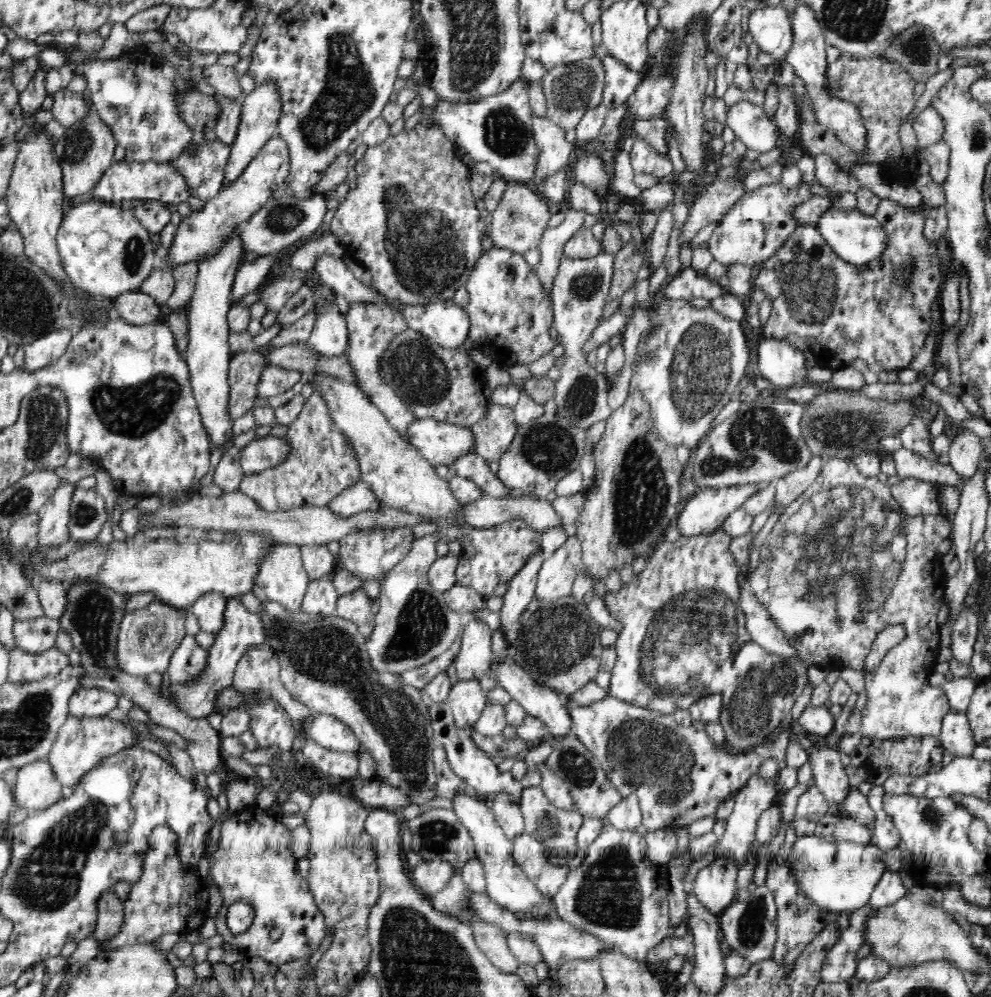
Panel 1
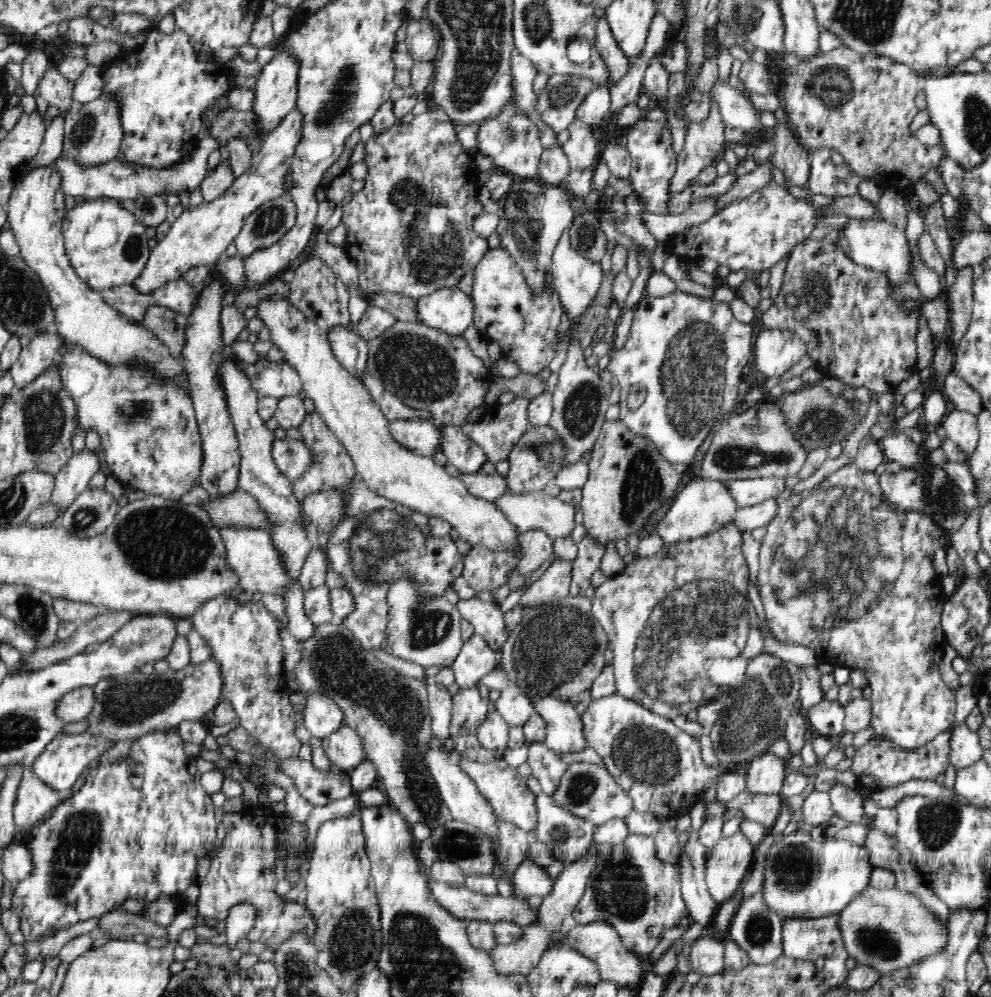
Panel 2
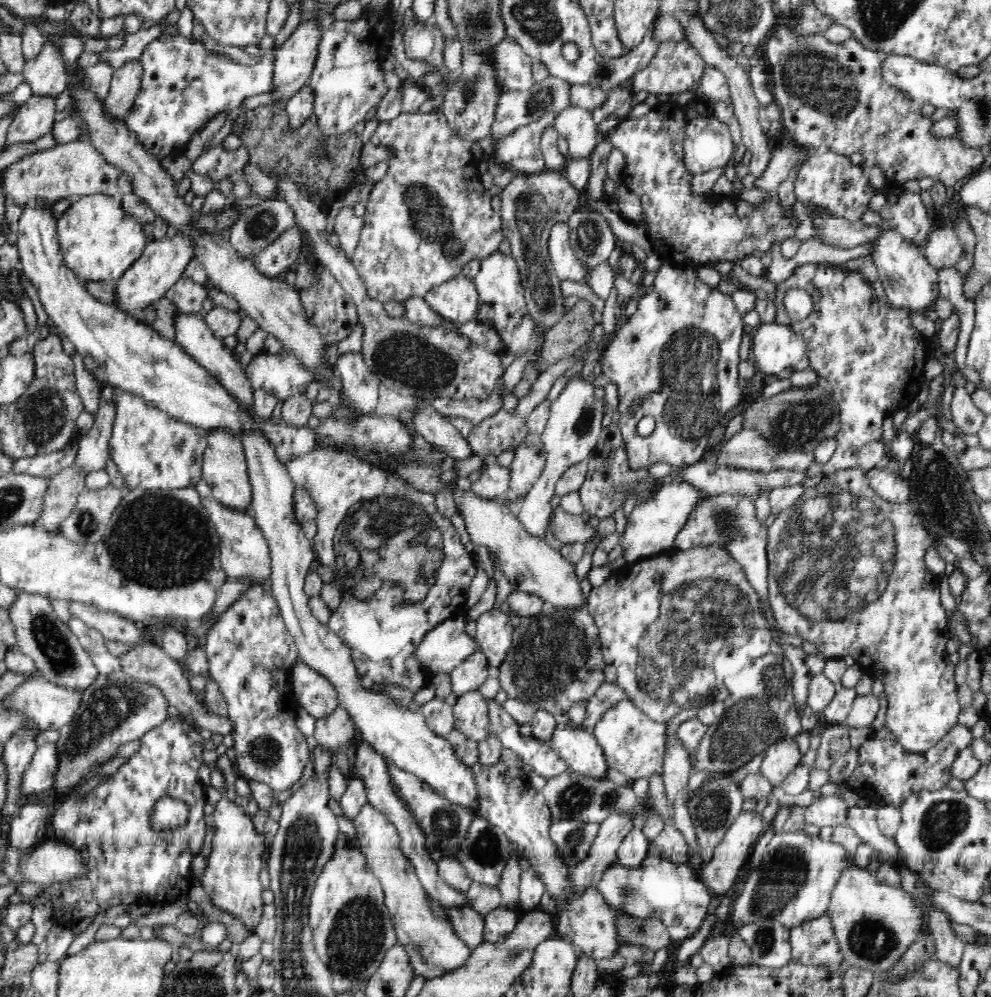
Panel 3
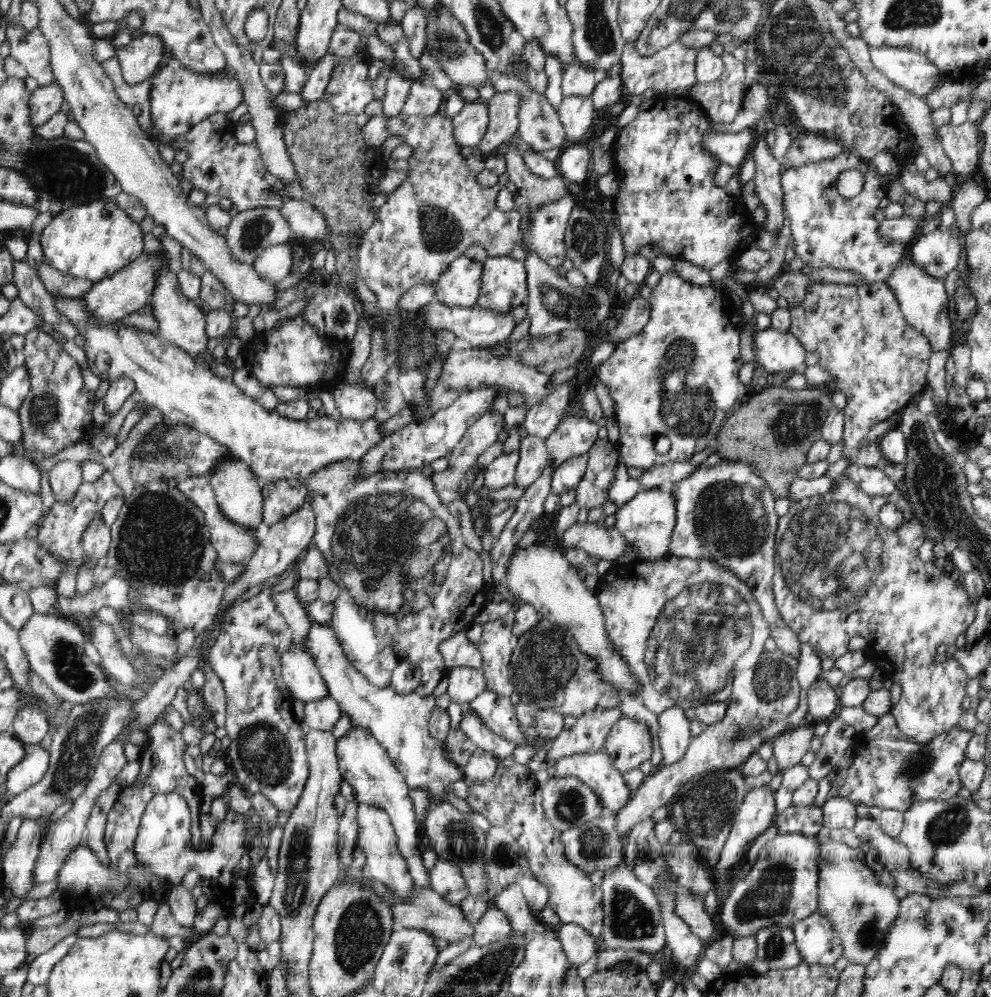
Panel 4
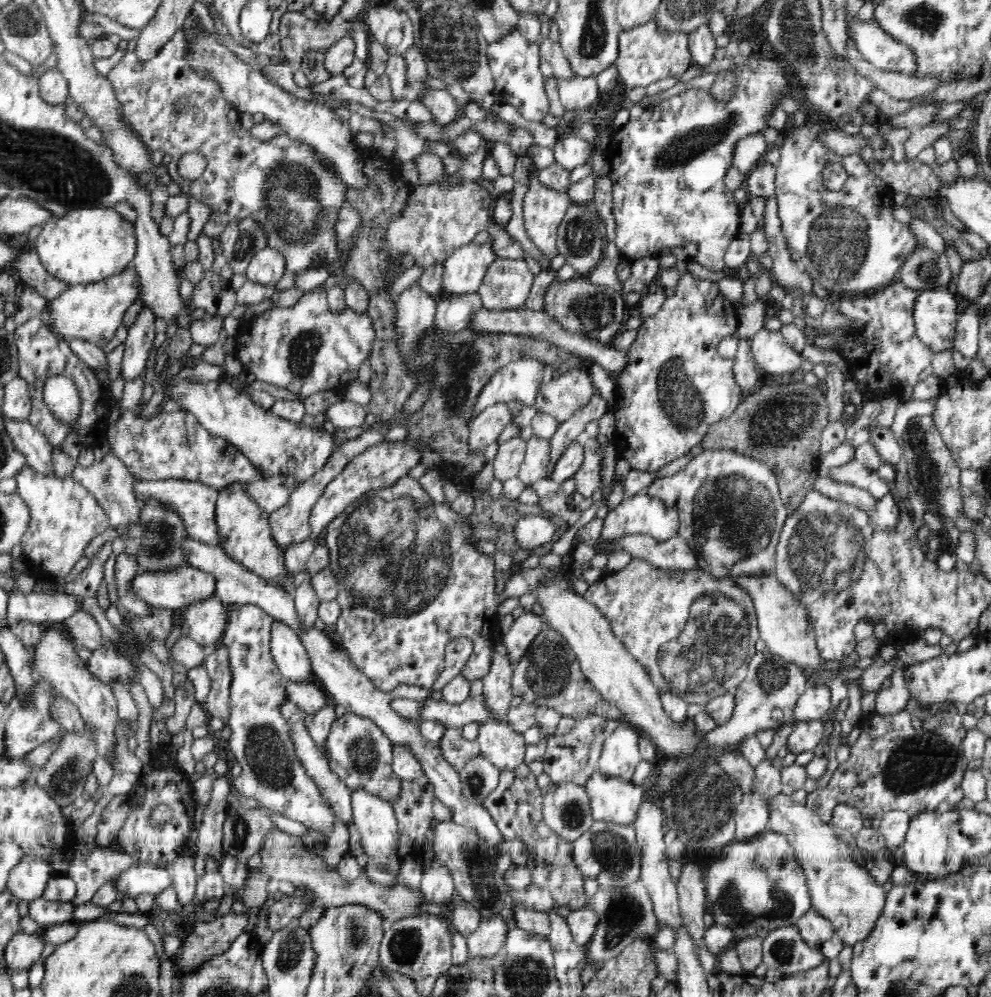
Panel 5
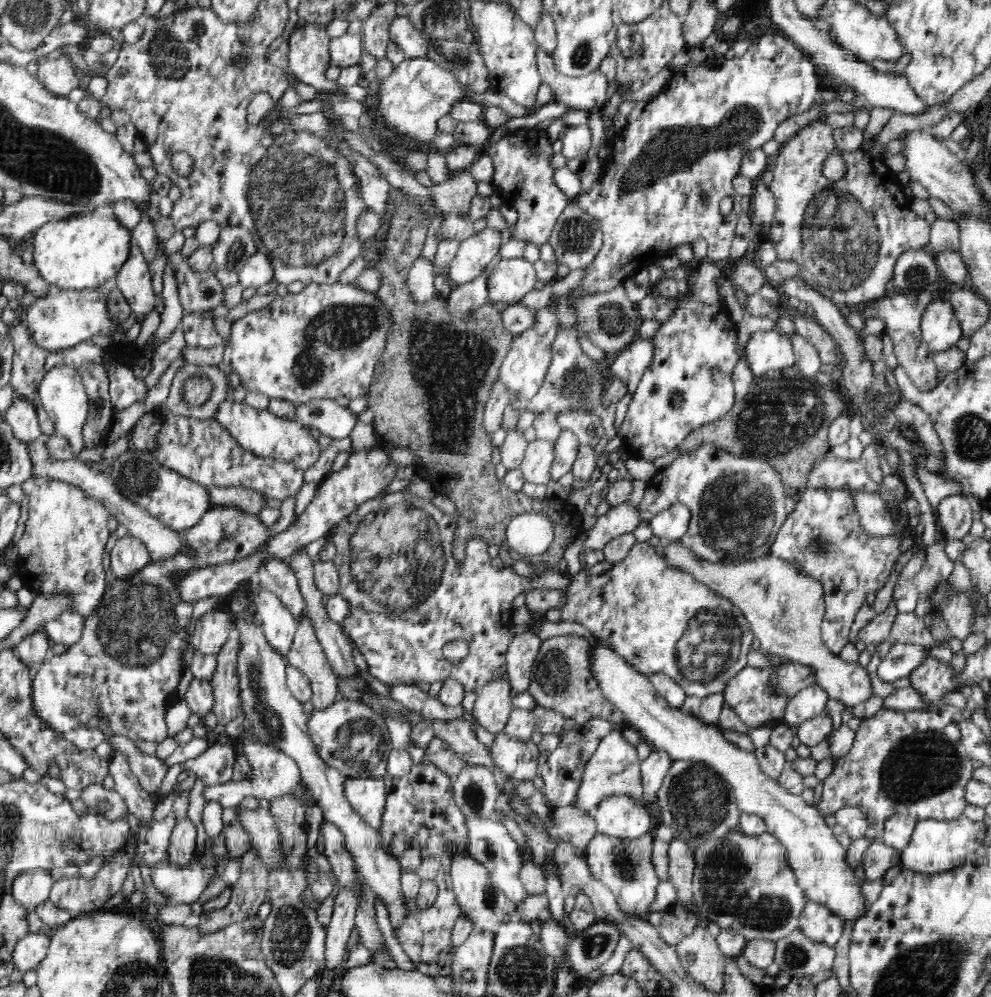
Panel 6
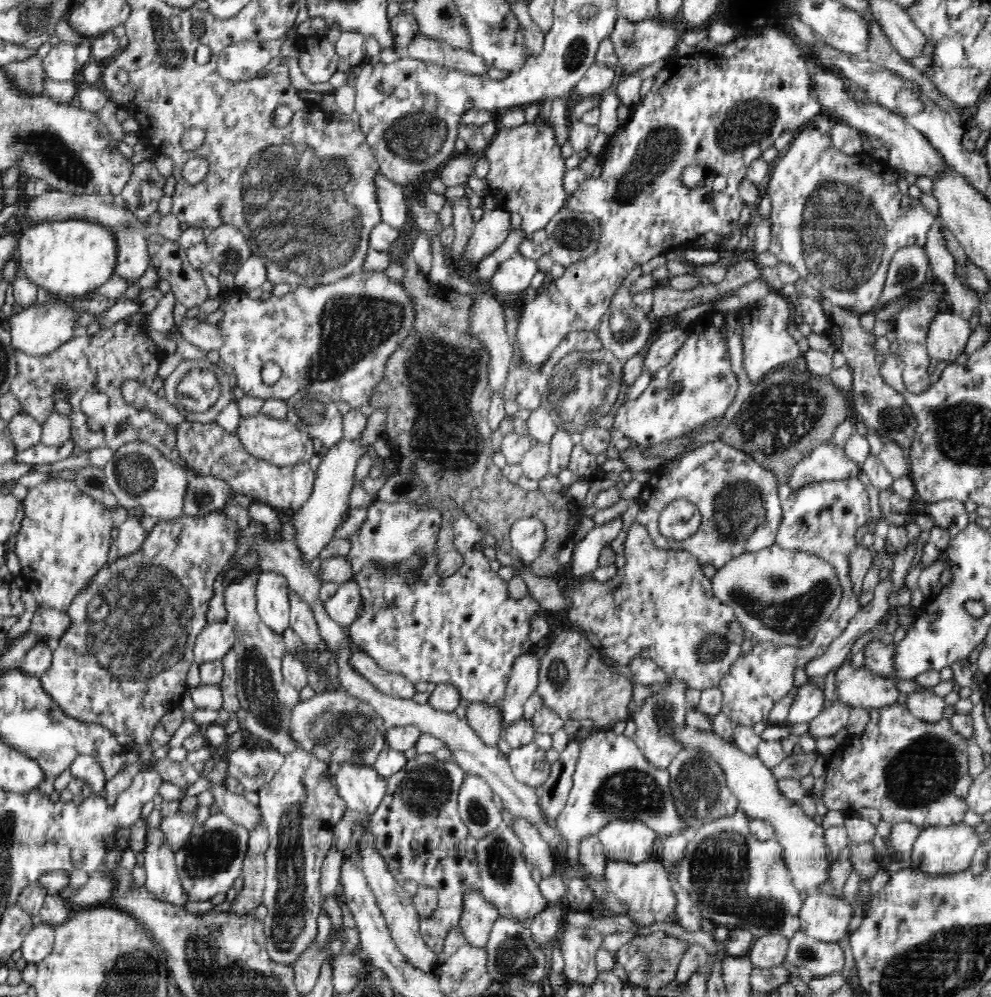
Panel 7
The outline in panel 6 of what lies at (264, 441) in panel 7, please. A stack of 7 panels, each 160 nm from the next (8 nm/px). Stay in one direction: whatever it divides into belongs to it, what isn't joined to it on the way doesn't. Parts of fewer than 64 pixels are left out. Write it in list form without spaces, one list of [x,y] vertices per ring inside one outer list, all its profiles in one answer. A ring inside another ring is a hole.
[[[224,399],[223,403],[219,404],[214,419],[237,440],[242,448],[258,457],[288,461],[304,471],[320,458],[322,452],[320,444],[309,429],[298,420],[289,421],[268,410],[252,408],[246,404],[246,401],[235,402],[234,399]]]

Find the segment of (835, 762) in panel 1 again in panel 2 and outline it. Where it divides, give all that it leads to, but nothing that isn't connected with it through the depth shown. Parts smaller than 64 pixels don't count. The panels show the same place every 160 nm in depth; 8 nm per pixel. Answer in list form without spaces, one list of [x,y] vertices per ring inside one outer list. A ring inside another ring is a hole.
[[[836,783],[828,793],[837,816],[847,822],[864,824],[866,816],[858,789],[853,790],[843,783]]]

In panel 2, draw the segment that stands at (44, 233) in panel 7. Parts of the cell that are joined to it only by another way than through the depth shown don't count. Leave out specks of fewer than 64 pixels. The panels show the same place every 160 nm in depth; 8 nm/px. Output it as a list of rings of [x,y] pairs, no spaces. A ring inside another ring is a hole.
[[[90,199],[80,200],[75,208],[67,210],[61,231],[66,254],[78,276],[100,292],[104,288],[132,285],[140,276],[151,250],[146,227],[116,199]]]

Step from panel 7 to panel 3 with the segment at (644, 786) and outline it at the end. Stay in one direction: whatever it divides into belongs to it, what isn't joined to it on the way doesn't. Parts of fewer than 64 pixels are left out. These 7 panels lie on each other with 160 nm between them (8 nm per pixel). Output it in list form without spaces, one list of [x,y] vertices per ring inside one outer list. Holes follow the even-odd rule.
[[[627,697],[619,700],[600,717],[600,720],[594,725],[592,733],[606,757],[609,768],[616,768],[618,772],[622,772],[626,778],[630,778],[632,784],[640,778],[649,780],[650,776],[654,776],[654,774],[658,776],[663,774],[662,764],[664,764],[666,740],[668,740],[668,737],[666,737],[666,723],[653,721]]]

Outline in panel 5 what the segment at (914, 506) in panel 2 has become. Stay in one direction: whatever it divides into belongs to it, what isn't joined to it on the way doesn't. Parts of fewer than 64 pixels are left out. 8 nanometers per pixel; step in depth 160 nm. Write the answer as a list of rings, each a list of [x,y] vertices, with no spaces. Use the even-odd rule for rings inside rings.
[[[855,458],[842,466],[828,469],[825,474],[836,481],[863,488],[875,494],[878,499],[881,499],[889,491],[886,481],[880,478],[876,470],[868,468]]]

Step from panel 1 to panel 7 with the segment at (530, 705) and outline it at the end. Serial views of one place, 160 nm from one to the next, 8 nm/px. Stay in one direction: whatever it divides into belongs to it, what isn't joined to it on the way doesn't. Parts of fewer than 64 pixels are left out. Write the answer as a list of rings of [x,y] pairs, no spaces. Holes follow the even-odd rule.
[[[614,820],[597,835],[607,859],[638,864],[658,857],[658,834],[638,820]]]

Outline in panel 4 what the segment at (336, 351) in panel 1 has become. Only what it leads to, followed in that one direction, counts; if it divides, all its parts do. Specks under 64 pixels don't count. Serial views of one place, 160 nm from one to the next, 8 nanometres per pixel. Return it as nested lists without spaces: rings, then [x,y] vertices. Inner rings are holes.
[[[362,381],[358,384],[346,382],[346,384],[338,384],[332,391],[341,418],[365,421],[374,416],[378,399],[374,395],[373,387],[364,385]]]

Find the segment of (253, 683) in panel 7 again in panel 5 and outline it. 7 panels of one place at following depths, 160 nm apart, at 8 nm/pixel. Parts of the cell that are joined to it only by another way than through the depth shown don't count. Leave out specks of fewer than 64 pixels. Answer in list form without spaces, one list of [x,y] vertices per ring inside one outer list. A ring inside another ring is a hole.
[[[288,698],[284,700],[284,704],[278,706],[278,710],[282,711],[282,718],[286,721],[286,726],[290,727],[290,740],[294,743],[297,757],[302,761],[302,766],[306,769],[306,774],[310,775],[312,781],[316,783],[321,795],[326,797],[326,801],[328,801],[329,807],[334,811],[336,819],[346,824],[346,826],[354,824],[354,814],[352,813],[351,807],[352,791],[330,768],[326,756],[322,754],[321,748],[317,747],[313,737],[310,736],[306,724],[304,724],[304,718],[306,718],[307,712],[304,712],[304,710]]]

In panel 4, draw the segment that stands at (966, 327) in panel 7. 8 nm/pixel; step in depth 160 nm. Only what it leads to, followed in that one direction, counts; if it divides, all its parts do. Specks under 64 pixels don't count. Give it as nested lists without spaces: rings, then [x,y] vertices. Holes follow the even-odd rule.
[[[901,258],[894,272],[890,275],[890,280],[886,283],[892,288],[894,296],[897,297],[902,314],[911,326],[926,339],[930,341],[933,352],[946,350],[951,346],[952,340],[952,317],[950,316],[950,300],[943,280],[922,271],[922,267],[914,266],[910,258]]]

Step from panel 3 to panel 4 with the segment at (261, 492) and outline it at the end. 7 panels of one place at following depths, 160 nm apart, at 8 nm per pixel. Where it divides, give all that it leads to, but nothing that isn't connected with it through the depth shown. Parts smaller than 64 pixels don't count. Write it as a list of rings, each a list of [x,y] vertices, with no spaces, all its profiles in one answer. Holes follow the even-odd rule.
[[[311,621],[303,648],[314,660],[332,697],[351,718],[351,724],[368,728],[373,737],[386,749],[394,766],[402,773],[410,789],[422,788],[438,798],[455,782],[463,780],[462,768],[444,755],[445,741],[436,740],[428,728],[431,712],[436,706],[435,697],[418,696],[418,693],[397,693],[391,687],[374,687],[346,658],[335,630],[330,625]]]

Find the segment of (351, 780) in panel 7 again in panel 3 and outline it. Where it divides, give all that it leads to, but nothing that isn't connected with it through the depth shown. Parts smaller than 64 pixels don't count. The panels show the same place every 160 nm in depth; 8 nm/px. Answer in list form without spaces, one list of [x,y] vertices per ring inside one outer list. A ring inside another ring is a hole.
[[[366,803],[353,823],[357,831],[358,846],[366,857],[367,865],[381,882],[384,904],[393,918],[397,943],[408,953],[414,977],[423,976],[428,981],[464,966],[472,949],[456,935],[445,908],[427,894],[410,864],[410,859],[399,850],[398,831],[390,823],[388,816]]]

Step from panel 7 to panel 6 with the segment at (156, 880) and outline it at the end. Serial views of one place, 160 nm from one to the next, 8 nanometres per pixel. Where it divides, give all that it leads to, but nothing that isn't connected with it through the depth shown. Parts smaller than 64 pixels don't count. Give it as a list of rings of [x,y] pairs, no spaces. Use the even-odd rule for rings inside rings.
[[[113,749],[107,758],[109,762],[109,774],[115,780],[114,789],[122,795],[126,801],[130,814],[135,815],[142,825],[154,822],[155,803],[151,800],[151,793],[141,787],[138,777],[130,770],[128,759]]]

